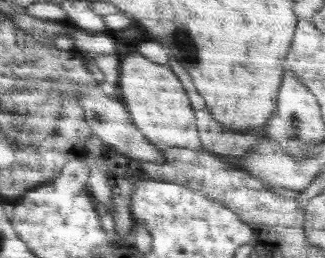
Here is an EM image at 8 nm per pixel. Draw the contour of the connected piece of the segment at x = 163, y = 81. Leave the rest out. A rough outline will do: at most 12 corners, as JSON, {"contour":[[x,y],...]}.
{"contour":[[123,59],[135,124],[162,147],[205,149],[174,68]]}

